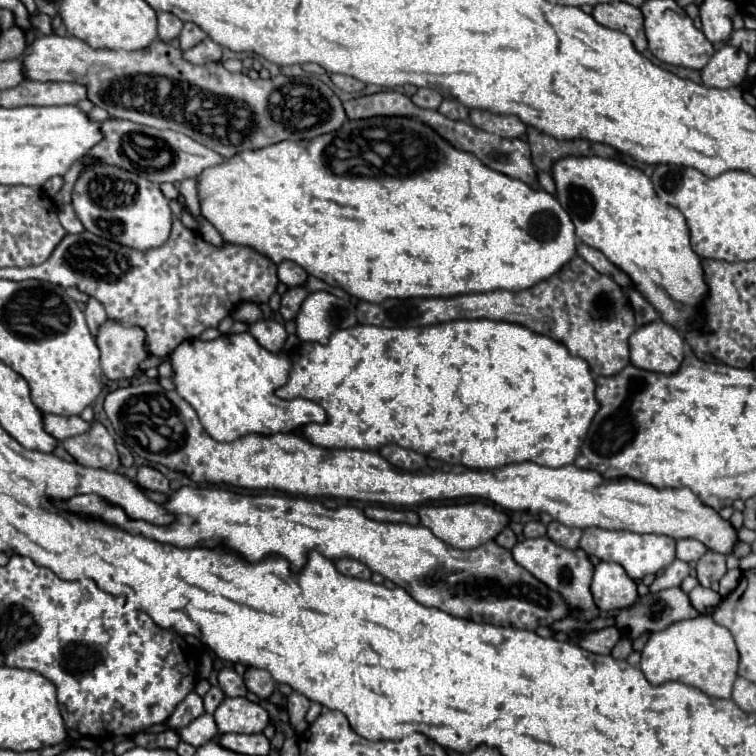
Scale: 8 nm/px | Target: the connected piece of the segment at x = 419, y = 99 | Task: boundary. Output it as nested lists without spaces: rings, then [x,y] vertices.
[[[420,88],[414,96],[412,96],[414,104],[420,106],[420,108],[430,108],[430,110],[436,110],[440,104],[442,104],[442,96],[436,92],[436,90],[430,90],[430,88]]]

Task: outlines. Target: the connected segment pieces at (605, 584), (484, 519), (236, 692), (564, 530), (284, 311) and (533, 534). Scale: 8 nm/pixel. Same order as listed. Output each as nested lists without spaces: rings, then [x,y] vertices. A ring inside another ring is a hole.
[[[600,562],[596,566],[590,590],[596,606],[602,612],[622,610],[638,600],[636,582],[626,574],[620,564],[614,562]]]
[[[482,502],[452,504],[452,506],[428,506],[426,504],[418,508],[418,516],[420,516],[420,522],[426,528],[430,528],[440,540],[460,550],[478,548],[490,540],[496,540],[496,536],[508,526],[508,520],[510,520],[506,512],[492,508],[490,504],[482,504]]]
[[[222,668],[218,674],[218,684],[226,696],[246,696],[248,690],[244,686],[242,676],[238,676],[232,668]]]
[[[552,520],[548,524],[548,538],[554,540],[554,544],[562,546],[562,548],[578,548],[582,530],[580,528],[568,528],[558,520]]]
[[[288,288],[282,294],[282,300],[280,300],[280,314],[282,314],[282,318],[284,320],[294,320],[298,310],[300,310],[300,304],[304,302],[306,296],[308,296],[306,288]]]
[[[532,520],[524,526],[524,536],[526,538],[538,538],[538,536],[546,536],[546,526],[540,520]]]

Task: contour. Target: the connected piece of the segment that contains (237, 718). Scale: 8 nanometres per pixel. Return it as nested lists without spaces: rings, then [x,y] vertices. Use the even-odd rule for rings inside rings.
[[[224,698],[224,702],[214,712],[218,734],[240,732],[240,734],[260,734],[268,724],[268,712],[246,698]]]

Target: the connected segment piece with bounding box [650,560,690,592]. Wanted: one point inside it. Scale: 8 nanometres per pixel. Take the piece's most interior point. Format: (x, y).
(673, 575)

